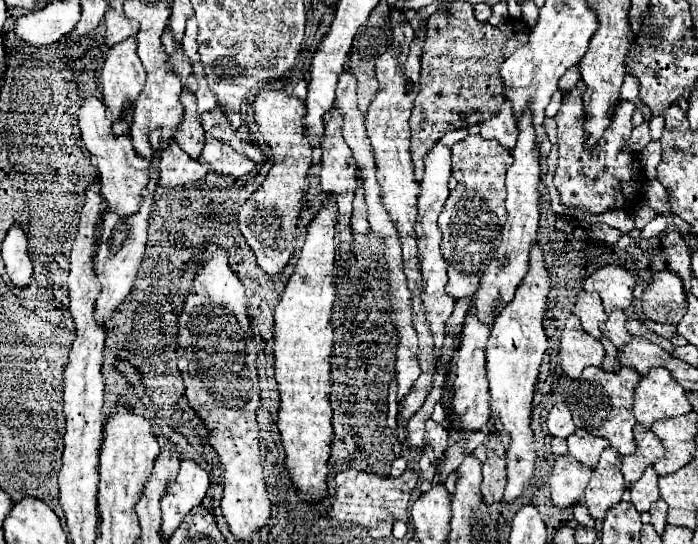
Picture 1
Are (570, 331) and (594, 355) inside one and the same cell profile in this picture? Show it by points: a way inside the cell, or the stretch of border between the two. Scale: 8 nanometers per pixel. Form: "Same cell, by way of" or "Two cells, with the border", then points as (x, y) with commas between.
Same cell, by way of (583, 341)

